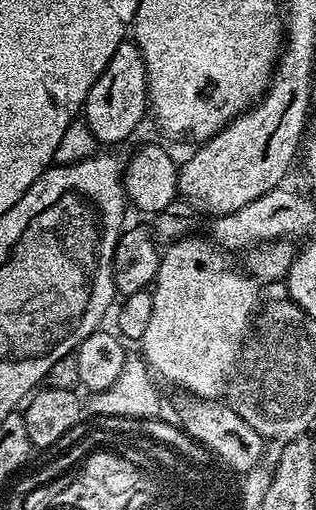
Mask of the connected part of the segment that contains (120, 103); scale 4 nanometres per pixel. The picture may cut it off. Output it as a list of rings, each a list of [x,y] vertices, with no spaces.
[[[125,40],[118,44],[118,52],[110,56],[110,64],[106,64],[106,72],[98,76],[94,88],[84,101],[82,120],[94,132],[97,143],[124,142],[140,126],[144,114],[149,113],[148,77],[146,64],[142,60],[142,52],[136,47],[135,41]]]

